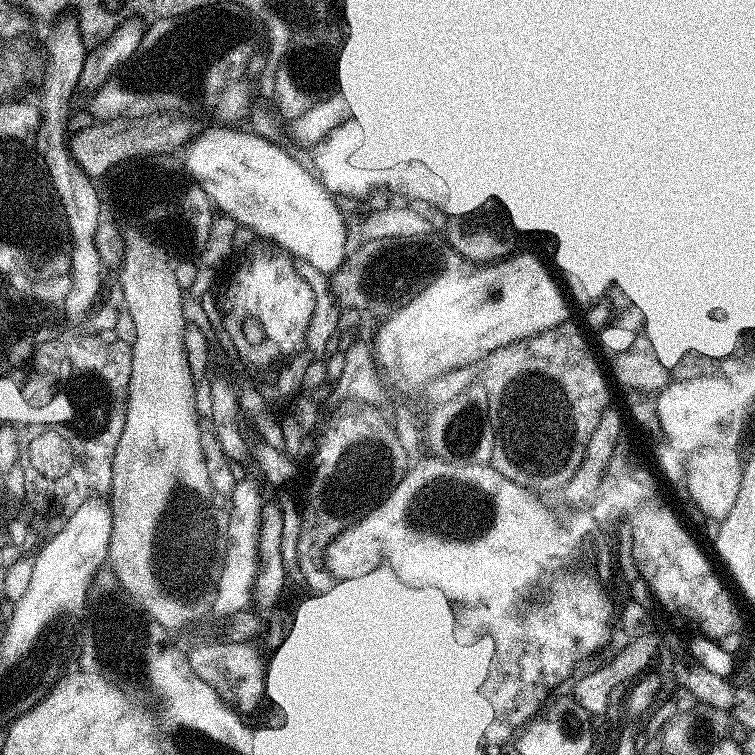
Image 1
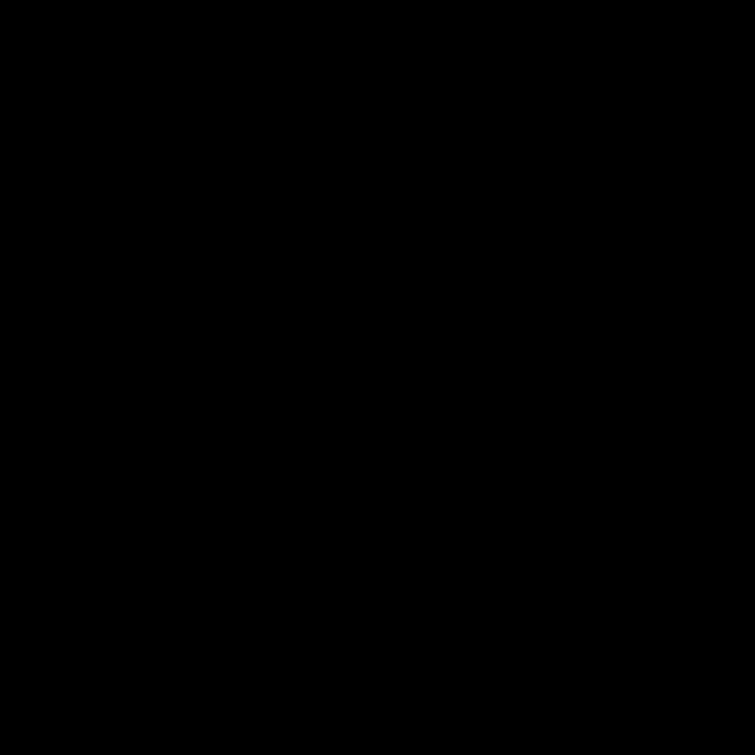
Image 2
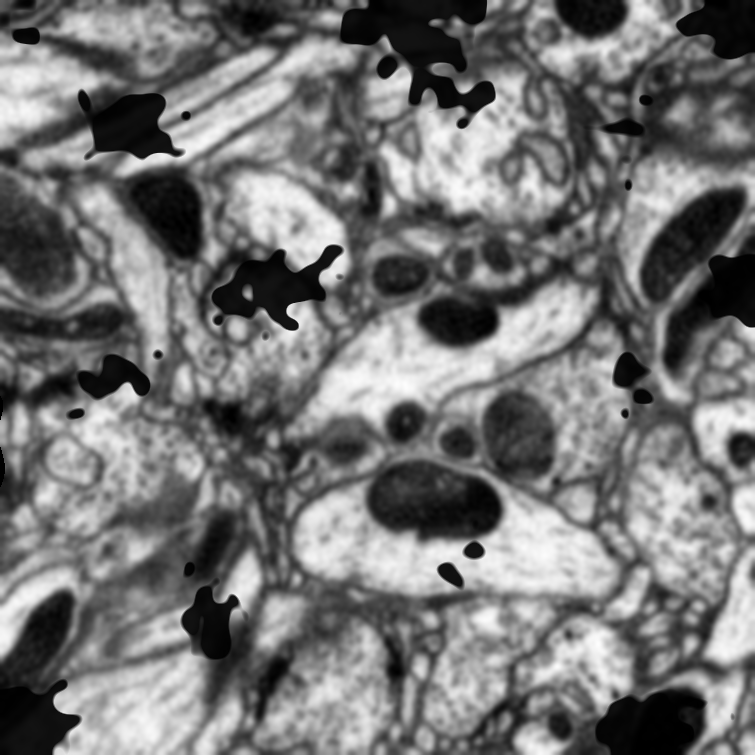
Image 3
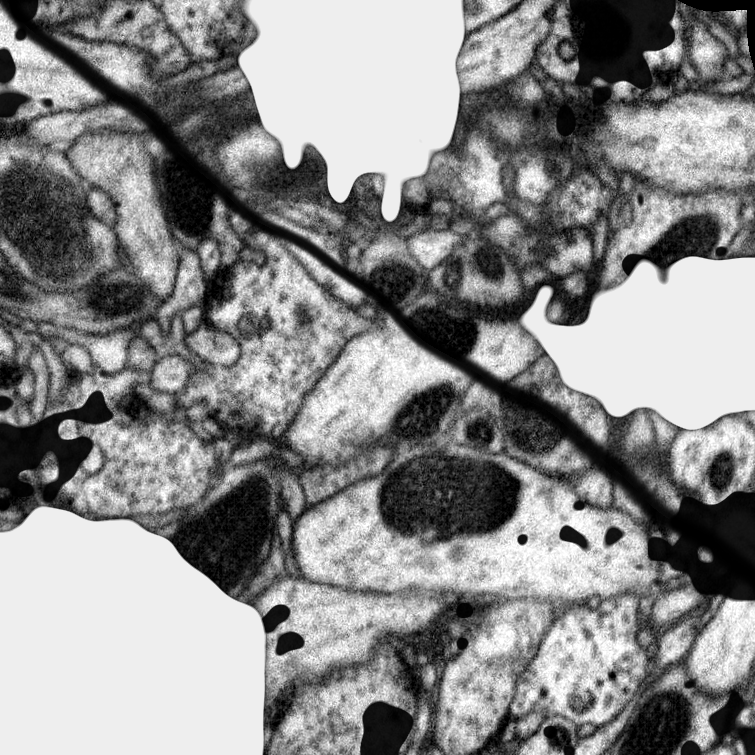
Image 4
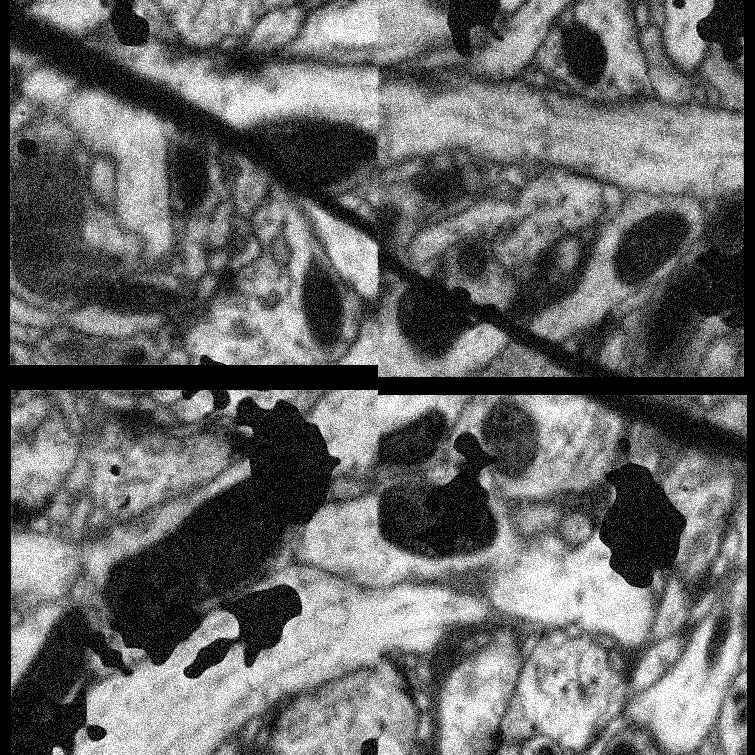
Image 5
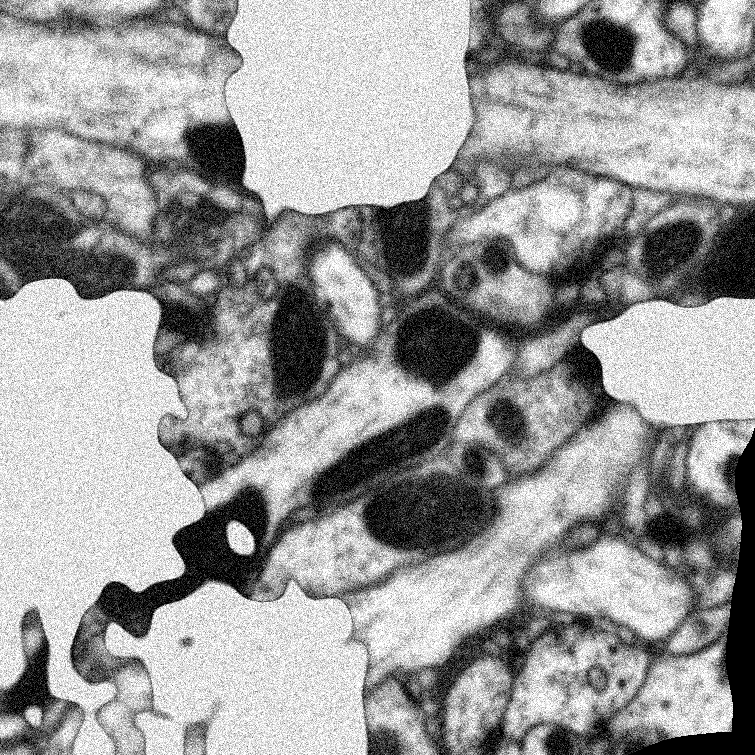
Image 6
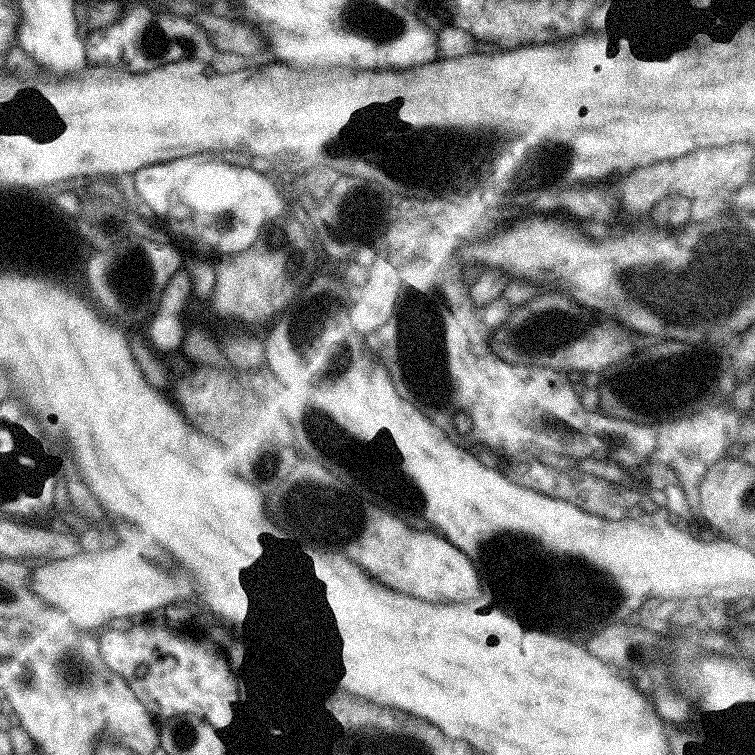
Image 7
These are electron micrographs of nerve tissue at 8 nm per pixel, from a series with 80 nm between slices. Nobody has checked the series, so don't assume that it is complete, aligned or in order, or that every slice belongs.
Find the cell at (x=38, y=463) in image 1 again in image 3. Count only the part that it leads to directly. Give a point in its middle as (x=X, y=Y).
(x=66, y=459)

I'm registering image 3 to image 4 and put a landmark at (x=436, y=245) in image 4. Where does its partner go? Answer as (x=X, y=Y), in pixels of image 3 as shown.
(x=447, y=243)

